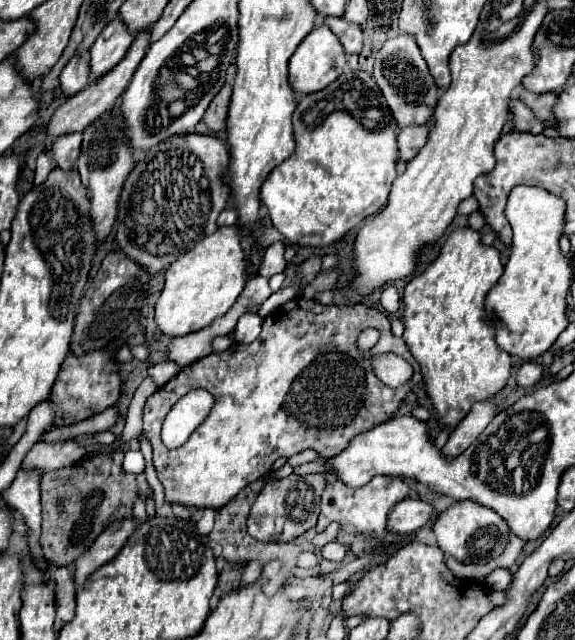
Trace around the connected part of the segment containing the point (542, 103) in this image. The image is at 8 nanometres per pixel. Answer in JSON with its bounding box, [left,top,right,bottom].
[521,90,557,120]

